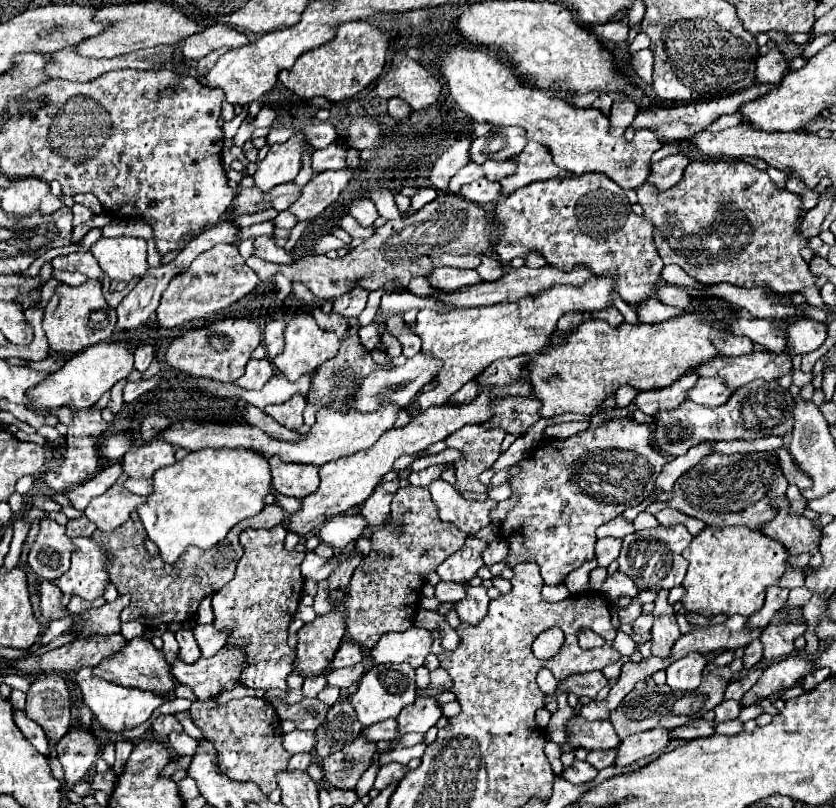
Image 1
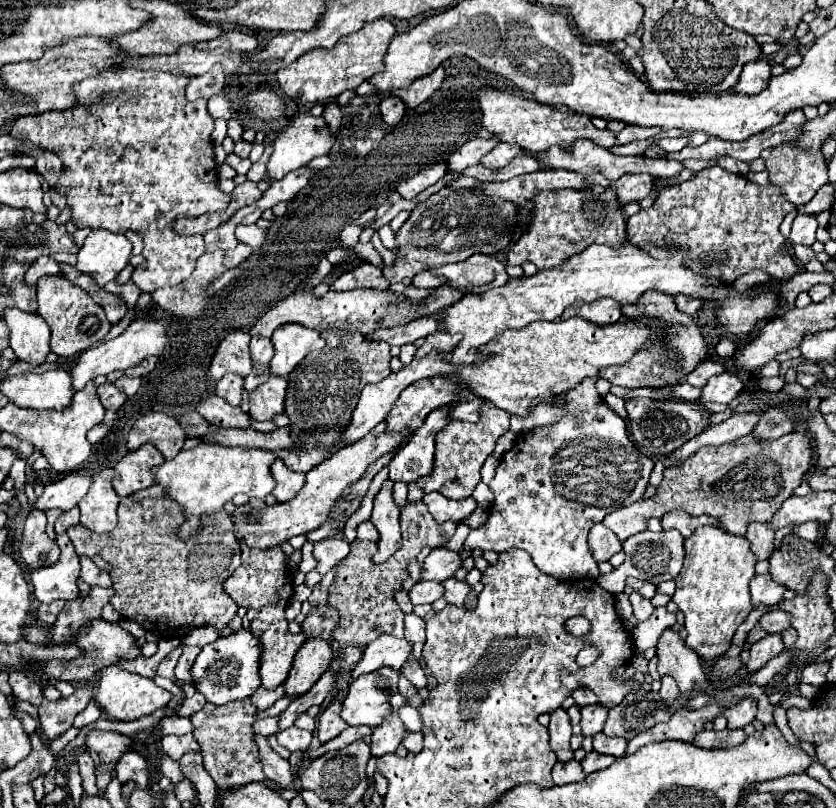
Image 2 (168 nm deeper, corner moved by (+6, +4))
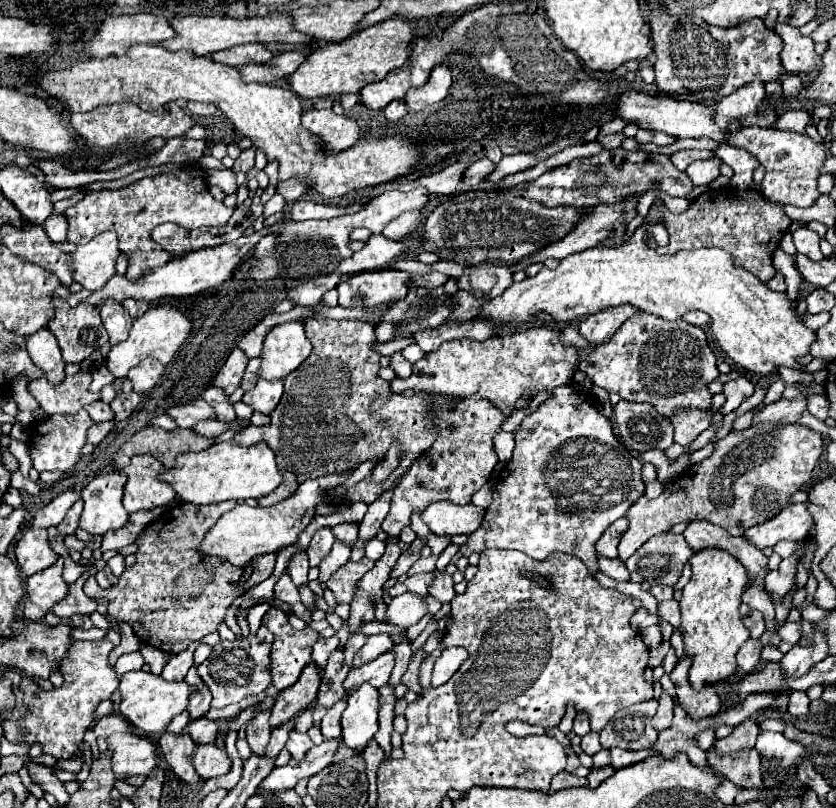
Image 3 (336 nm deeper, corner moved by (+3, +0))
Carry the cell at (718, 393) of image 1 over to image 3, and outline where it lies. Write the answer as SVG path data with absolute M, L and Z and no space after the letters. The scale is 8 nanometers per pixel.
M743 375L737 377L737 379L733 379L733 381L727 381L723 385L723 395L727 399L725 399L723 407L721 407L721 413L723 415L733 413L753 391L755 391L755 385L747 377L743 377Z

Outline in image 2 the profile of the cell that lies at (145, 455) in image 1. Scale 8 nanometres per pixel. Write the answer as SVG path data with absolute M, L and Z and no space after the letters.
M146 443L142 445L138 451L134 453L128 453L124 455L116 465L116 473L120 477L114 477L114 491L120 495L120 497L130 497L132 493L140 491L140 489L148 489L152 485L156 485L156 477L152 473L152 469L156 465L162 465L164 463L164 457L162 453Z

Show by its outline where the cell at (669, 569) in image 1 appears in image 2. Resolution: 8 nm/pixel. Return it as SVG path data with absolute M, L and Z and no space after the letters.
M668 529L662 533L652 533L652 531L642 531L638 535L632 535L628 541L624 541L624 551L626 551L626 561L610 571L608 575L602 575L598 579L600 587L610 591L612 595L620 595L624 591L626 579L628 577L638 577L642 581L652 581L654 585L664 583L664 581L674 581L682 569L684 561L684 537L676 529Z

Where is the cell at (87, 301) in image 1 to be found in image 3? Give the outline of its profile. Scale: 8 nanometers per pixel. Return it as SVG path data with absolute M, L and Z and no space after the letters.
M53 297L53 307L55 315L47 327L57 337L65 363L81 363L107 343L107 331L95 305L79 303L71 307L67 301Z

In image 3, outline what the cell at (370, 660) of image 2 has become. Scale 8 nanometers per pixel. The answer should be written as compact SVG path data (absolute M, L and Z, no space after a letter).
M391 649L387 653L381 653L371 663L367 663L359 669L351 669L343 685L345 685L345 689L357 689L361 683L369 683L373 687L383 687L389 681L393 665L395 665L395 651Z

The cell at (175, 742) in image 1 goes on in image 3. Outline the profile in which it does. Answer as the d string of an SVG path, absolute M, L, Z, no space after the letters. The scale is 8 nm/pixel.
M211 743L209 745L197 745L193 755L191 755L191 763L203 779L225 775L231 769L231 759L225 753L225 749L217 749Z

